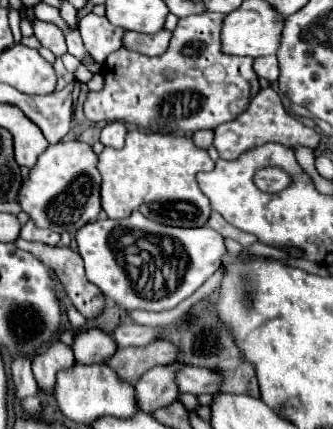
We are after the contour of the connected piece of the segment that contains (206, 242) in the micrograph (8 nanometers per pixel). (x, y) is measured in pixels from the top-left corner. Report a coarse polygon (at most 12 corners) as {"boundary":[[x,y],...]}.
{"boundary":[[139,212],[77,232],[87,278],[127,312],[175,308],[223,236]]}

